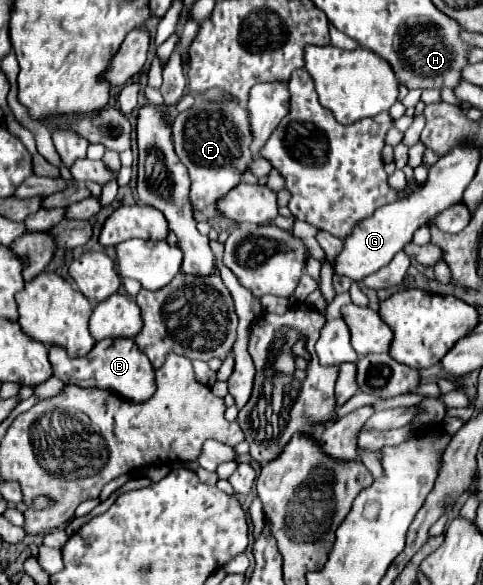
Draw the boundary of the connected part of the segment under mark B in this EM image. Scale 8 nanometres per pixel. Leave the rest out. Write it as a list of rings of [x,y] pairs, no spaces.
[[[131,339],[97,341],[93,351],[85,359],[69,359],[65,351],[57,351],[55,347],[51,347],[49,361],[53,365],[53,375],[63,383],[71,383],[77,387],[101,387],[101,389],[117,391],[121,397],[133,403],[143,403],[155,393],[155,369]]]

